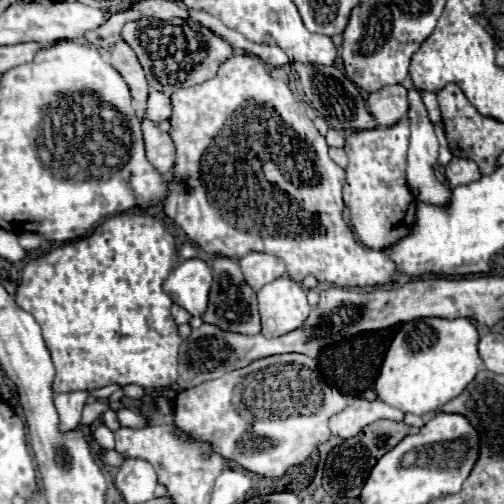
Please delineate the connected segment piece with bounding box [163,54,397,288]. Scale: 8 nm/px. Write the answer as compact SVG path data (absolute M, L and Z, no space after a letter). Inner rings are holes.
M233 54L217 72L215 78L197 84L197 86L189 86L189 88L179 88L177 92L171 94L171 102L173 102L173 116L171 116L171 138L177 146L177 158L175 158L175 182L169 188L169 196L163 202L165 214L179 226L183 228L183 232L197 242L205 252L209 254L217 254L217 256L227 256L227 258L243 258L247 252L257 250L257 252L267 252L273 254L281 260L285 260L287 264L287 274L289 278L293 278L295 282L301 282L305 276L313 274L317 280L325 280L331 282L333 286L349 286L349 288L367 288L367 286L383 286L389 284L393 280L393 274L397 274L397 264L383 252L373 252L369 248L365 248L359 240L355 240L353 232L349 230L349 226L343 220L343 200L341 200L341 190L345 184L345 170L339 168L327 154L327 142L325 138L315 130L313 122L309 120L309 116L305 114L305 106L293 96L293 92L289 90L285 80L275 80L269 76L267 64L251 54ZM187 180L191 184L191 190L187 190L185 186L181 186L179 182Z

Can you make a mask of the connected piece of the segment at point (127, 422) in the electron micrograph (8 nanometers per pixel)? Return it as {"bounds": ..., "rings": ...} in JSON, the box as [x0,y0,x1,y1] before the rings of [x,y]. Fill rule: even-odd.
{"bounds":[117,408,145,428],"rings":[[[121,408],[121,410],[117,410],[117,418],[119,418],[121,426],[131,426],[131,428],[141,428],[141,426],[145,426],[145,418],[143,418],[143,414],[139,414],[137,410]]]}

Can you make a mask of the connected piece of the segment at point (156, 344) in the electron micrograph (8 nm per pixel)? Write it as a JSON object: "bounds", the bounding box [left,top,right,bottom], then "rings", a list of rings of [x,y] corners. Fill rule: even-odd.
{"bounds":[15,214,181,392],"rings":[[[117,214],[113,218],[107,218],[103,224],[99,224],[89,236],[57,246],[53,248],[49,254],[43,254],[39,258],[33,258],[21,272],[21,282],[15,294],[17,304],[27,310],[37,324],[43,330],[43,338],[45,344],[53,356],[53,364],[57,370],[55,382],[53,382],[53,390],[55,392],[75,392],[75,390],[95,390],[95,388],[103,388],[107,384],[119,384],[119,386],[127,386],[127,384],[137,384],[145,390],[161,390],[167,388],[171,384],[175,384],[177,380],[177,352],[181,346],[181,336],[177,334],[177,324],[171,318],[171,298],[167,296],[167,292],[163,290],[163,282],[169,276],[169,272],[179,264],[179,254],[177,254],[177,246],[175,246],[175,238],[165,230],[165,226],[161,224],[161,220],[149,216],[149,214]]]}

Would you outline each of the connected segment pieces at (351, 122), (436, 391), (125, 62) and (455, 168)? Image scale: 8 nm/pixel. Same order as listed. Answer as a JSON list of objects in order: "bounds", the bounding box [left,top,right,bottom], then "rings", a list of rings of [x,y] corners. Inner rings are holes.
[{"bounds":[289,64,375,132],"rings":[[[289,64],[291,70],[297,72],[301,88],[307,96],[307,102],[335,128],[335,130],[345,130],[345,132],[355,132],[355,130],[369,130],[375,128],[375,118],[369,114],[365,100],[361,98],[357,86],[345,76],[335,66],[323,66],[323,64]]]},{"bounds":[375,318,483,414],"rings":[[[419,318],[399,328],[393,338],[381,374],[375,381],[379,398],[401,412],[427,414],[459,396],[475,378],[483,360],[477,352],[479,334],[469,318]]]},{"bounds":[111,40,149,104],"rings":[[[121,40],[111,48],[111,64],[123,76],[127,86],[131,88],[131,94],[133,94],[135,102],[145,104],[147,96],[149,96],[147,78],[145,78],[145,72],[141,68],[135,52],[131,50],[131,46],[127,42]]]},{"bounds":[445,158,481,188],"rings":[[[453,158],[447,164],[445,174],[447,174],[447,182],[451,188],[461,186],[461,184],[469,184],[469,182],[475,182],[481,178],[477,164],[467,158]]]}]

